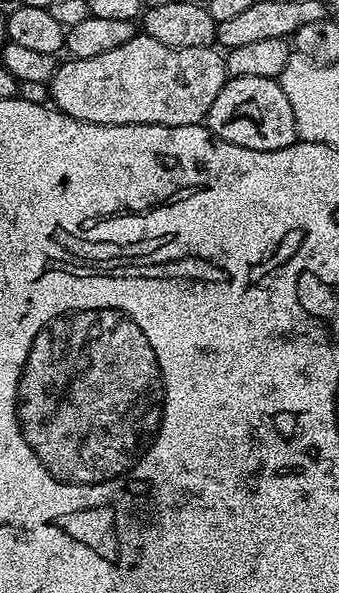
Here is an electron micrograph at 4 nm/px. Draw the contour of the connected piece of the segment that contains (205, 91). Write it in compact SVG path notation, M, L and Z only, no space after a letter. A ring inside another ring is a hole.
M135 35L124 47L116 47L116 51L92 59L63 60L48 84L50 101L77 121L97 125L196 125L205 122L227 80L226 63L217 48L173 49L151 37Z

